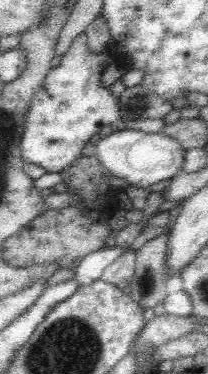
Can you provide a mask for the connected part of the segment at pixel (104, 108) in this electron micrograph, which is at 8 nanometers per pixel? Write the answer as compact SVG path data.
M87 32L75 36L59 66L49 71L36 90L28 110L20 145L21 155L23 161L41 167L46 174L59 173L79 159L85 144L101 131L103 125L111 124L116 130L135 128L146 134L162 132L162 128L167 125L163 119L121 119L117 105L119 99L112 96L107 88L99 85L103 64L113 64L113 57L104 51L95 50L95 53L91 53L87 42Z

